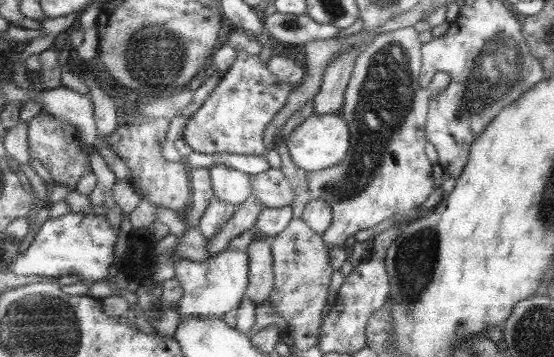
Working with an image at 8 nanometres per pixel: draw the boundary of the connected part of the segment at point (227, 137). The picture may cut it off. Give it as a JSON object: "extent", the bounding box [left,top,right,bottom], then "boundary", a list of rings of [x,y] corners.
{"extent":[183,52,296,156],"boundary":[[[237,52],[231,69],[225,72],[213,92],[196,113],[189,117],[183,137],[192,151],[263,156],[268,151],[266,129],[287,105],[296,85],[279,81],[258,55]]]}

